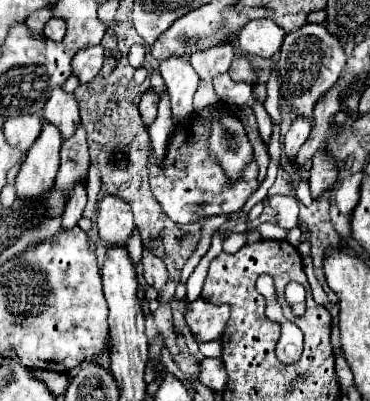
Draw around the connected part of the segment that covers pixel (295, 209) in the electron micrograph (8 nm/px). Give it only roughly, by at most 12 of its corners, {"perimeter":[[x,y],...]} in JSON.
{"perimeter":[[271,195],[277,225],[291,231],[299,225],[299,203],[293,197]]}

